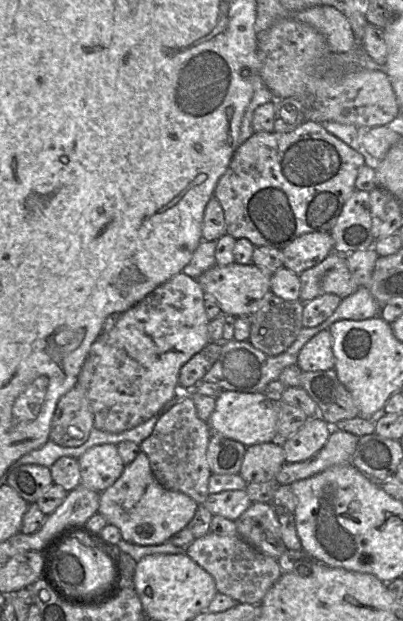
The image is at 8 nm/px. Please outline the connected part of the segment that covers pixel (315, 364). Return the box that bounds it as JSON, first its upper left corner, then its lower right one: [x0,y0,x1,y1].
[297,330,335,372]

